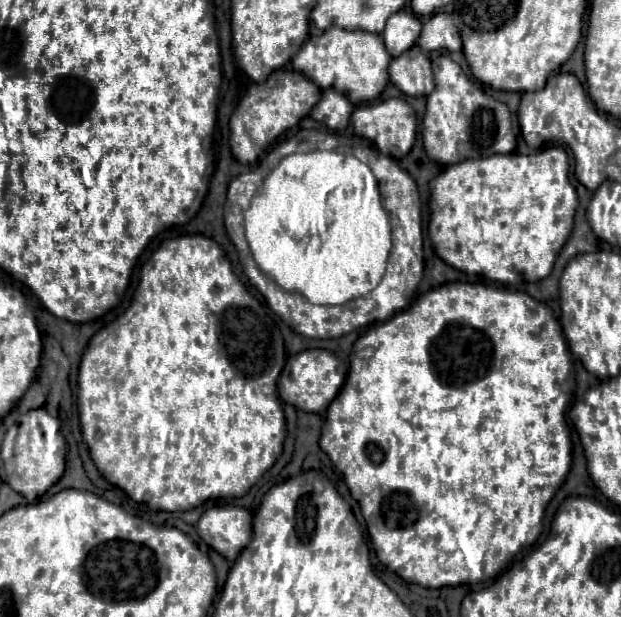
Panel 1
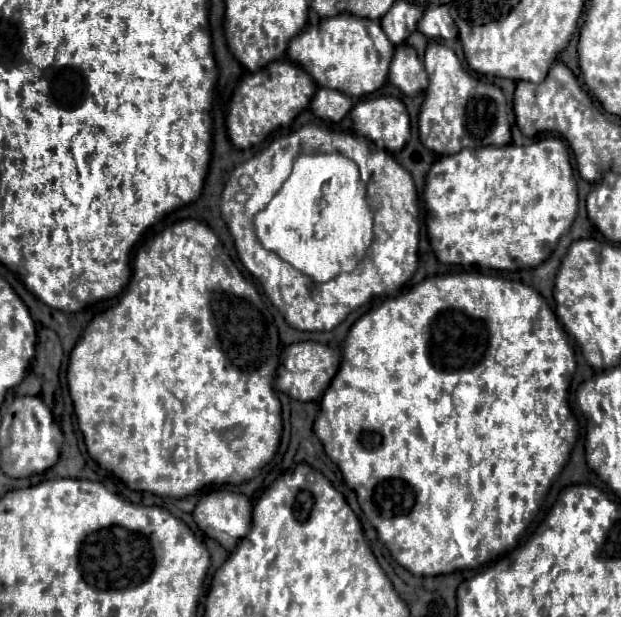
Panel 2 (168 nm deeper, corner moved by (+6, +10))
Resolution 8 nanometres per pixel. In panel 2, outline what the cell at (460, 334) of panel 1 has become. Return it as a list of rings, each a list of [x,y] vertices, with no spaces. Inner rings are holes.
[[[481,273],[435,275],[425,279],[421,285],[417,283],[404,290],[397,297],[381,300],[369,313],[365,313],[347,333],[340,366],[339,373],[320,400],[313,431],[321,439],[327,457],[339,465],[345,483],[357,493],[359,507],[375,527],[379,539],[391,551],[391,557],[413,575],[433,577],[455,573],[459,569],[477,569],[489,565],[497,555],[511,551],[537,515],[543,495],[567,463],[577,439],[577,421],[567,403],[569,381],[575,373],[575,355],[569,347],[567,334],[545,299],[522,282],[499,276]]]

